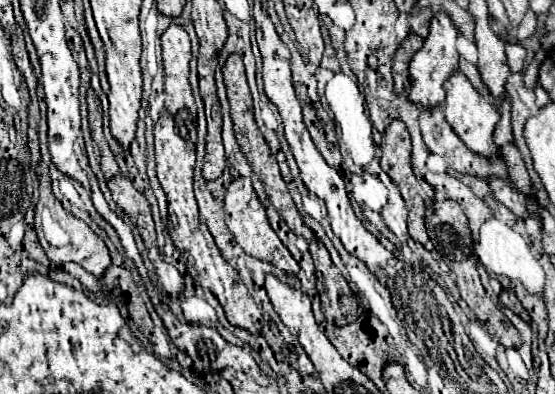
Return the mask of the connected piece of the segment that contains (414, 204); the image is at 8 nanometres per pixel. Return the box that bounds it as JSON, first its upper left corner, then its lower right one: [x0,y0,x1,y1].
[381,118,429,244]

